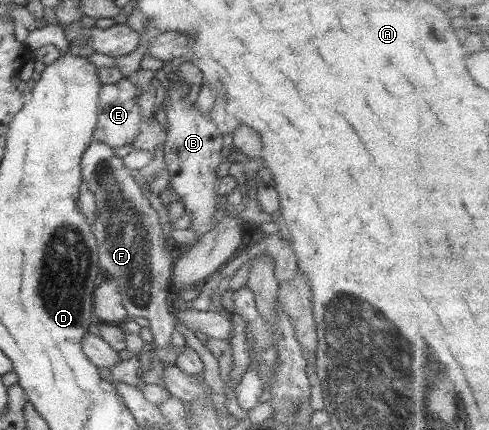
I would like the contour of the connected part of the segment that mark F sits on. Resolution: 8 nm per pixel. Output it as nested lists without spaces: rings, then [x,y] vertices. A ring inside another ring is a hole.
[[[91,140],[89,142],[89,146],[85,148],[85,152],[83,152],[80,162],[80,177],[84,182],[87,182],[87,186],[89,191],[93,193],[93,197],[95,197],[95,220],[93,220],[91,224],[93,238],[95,239],[95,246],[97,246],[97,258],[98,258],[98,267],[101,272],[103,272],[109,280],[115,281],[115,285],[117,285],[117,290],[120,294],[121,305],[125,308],[126,315],[128,318],[133,318],[135,316],[141,316],[149,323],[149,330],[153,335],[153,345],[151,347],[157,349],[171,349],[173,346],[170,344],[170,335],[174,332],[173,321],[174,318],[169,314],[171,312],[170,301],[172,297],[172,291],[170,291],[170,280],[171,280],[171,271],[172,261],[171,261],[171,249],[172,245],[170,241],[167,241],[161,235],[161,226],[159,225],[159,218],[157,217],[157,212],[151,208],[149,205],[149,201],[147,201],[147,195],[141,191],[141,186],[136,183],[130,175],[130,169],[125,168],[122,164],[122,159],[115,157],[113,155],[112,148],[103,144],[101,142],[97,142],[95,140]]]

